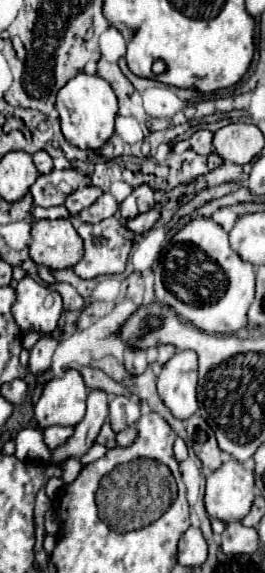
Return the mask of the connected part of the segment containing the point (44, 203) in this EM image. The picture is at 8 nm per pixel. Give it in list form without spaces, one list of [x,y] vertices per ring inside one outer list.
[[[63,169],[63,171],[51,171],[49,175],[39,175],[39,179],[31,185],[31,195],[35,199],[35,205],[39,207],[55,207],[63,205],[65,197],[79,189],[83,181],[83,175],[75,169]]]

